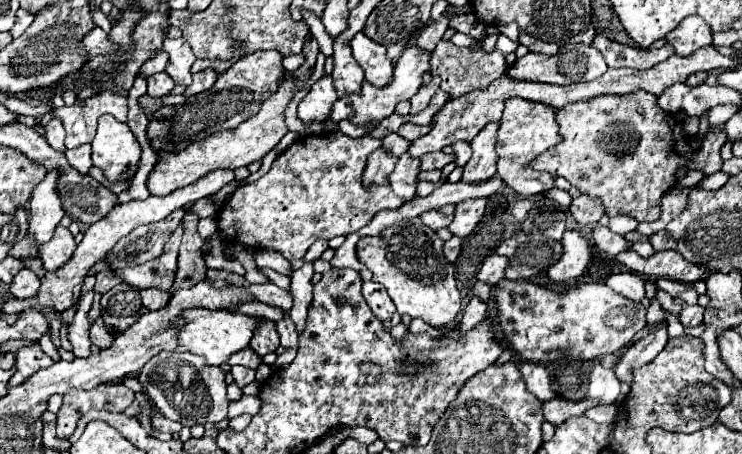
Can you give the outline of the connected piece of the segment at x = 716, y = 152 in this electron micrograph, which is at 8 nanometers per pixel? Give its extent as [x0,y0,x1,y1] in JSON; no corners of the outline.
[532,91,726,221]

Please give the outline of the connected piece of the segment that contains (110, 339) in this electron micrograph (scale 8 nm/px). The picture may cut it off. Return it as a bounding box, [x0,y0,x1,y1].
[90,319,114,349]

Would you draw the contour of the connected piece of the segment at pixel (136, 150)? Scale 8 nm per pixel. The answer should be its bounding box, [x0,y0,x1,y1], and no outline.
[92,115,142,183]

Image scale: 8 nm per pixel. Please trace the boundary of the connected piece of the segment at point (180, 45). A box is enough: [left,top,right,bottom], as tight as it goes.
[164,39,196,85]

